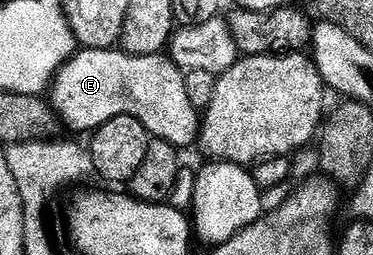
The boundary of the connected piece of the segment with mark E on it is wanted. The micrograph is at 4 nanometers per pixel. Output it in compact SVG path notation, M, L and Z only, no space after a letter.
M83 48L57 71L48 93L48 100L61 124L78 133L91 133L106 121L126 115L139 120L153 138L166 140L177 149L185 149L184 147L190 144L193 146L199 138L200 117L197 108L189 99L188 83L183 79L183 72L169 56L162 53L138 55L119 51L121 50L113 48Z

